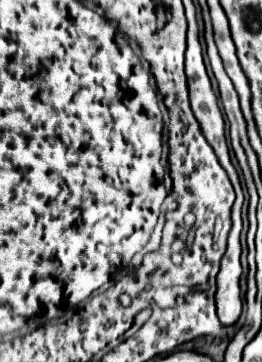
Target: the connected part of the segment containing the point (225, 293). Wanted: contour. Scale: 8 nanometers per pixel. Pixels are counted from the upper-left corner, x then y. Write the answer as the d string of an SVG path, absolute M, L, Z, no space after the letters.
M234 202L228 250L222 258L222 266L220 266L220 272L216 277L216 312L224 326L232 326L240 318L240 312L242 312L242 298L240 298L240 288L238 288L238 280L242 274L242 266L240 266L240 230L242 230L240 210L242 210L242 202Z

